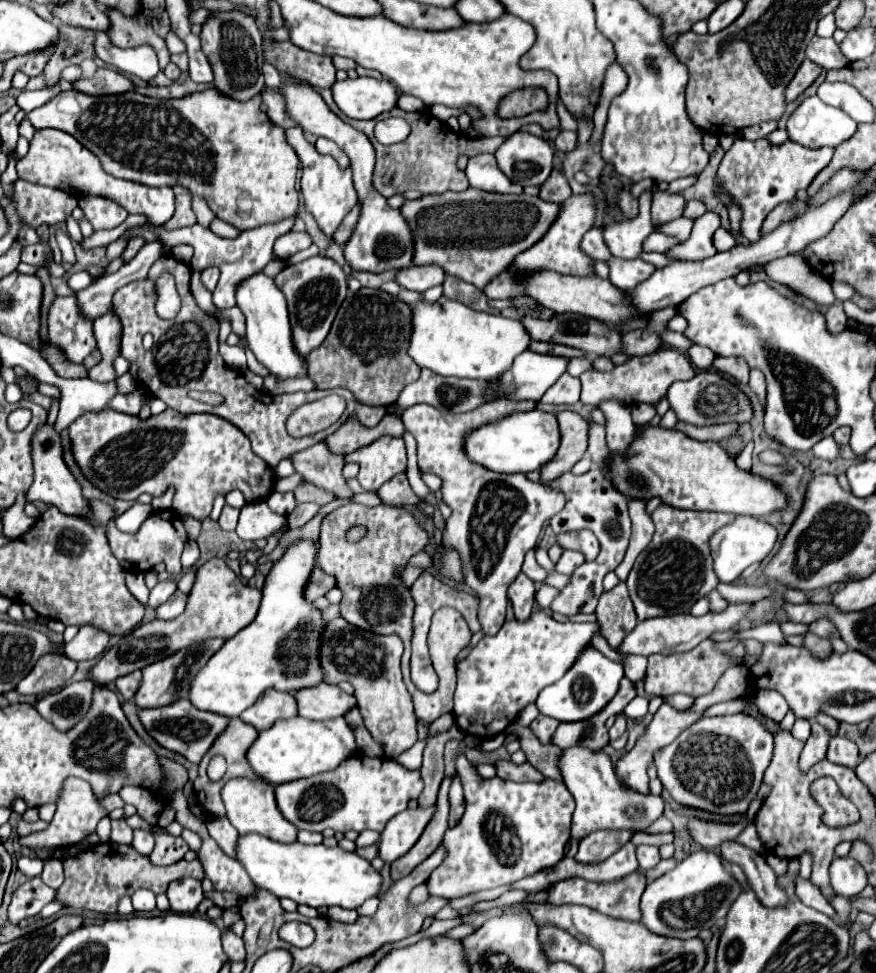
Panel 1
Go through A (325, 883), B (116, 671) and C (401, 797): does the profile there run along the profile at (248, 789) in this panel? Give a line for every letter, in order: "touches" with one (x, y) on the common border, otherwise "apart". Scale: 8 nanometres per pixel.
A: touches (269, 838)
B: apart
C: touches (281, 811)

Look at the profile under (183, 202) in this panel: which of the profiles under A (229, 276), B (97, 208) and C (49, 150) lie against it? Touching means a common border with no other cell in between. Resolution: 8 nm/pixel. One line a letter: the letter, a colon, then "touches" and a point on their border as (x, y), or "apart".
A: touches (178, 228)
B: apart
C: touches (174, 210)

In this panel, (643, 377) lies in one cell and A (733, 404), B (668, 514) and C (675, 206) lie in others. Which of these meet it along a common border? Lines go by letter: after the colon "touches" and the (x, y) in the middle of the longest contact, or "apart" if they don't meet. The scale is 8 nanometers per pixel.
A: touches (679, 380)
B: apart
C: apart

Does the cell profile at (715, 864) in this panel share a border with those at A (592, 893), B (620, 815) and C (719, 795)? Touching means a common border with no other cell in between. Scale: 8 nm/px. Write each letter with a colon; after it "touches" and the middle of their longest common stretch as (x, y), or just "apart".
A: touches (639, 901)
B: apart
C: apart

